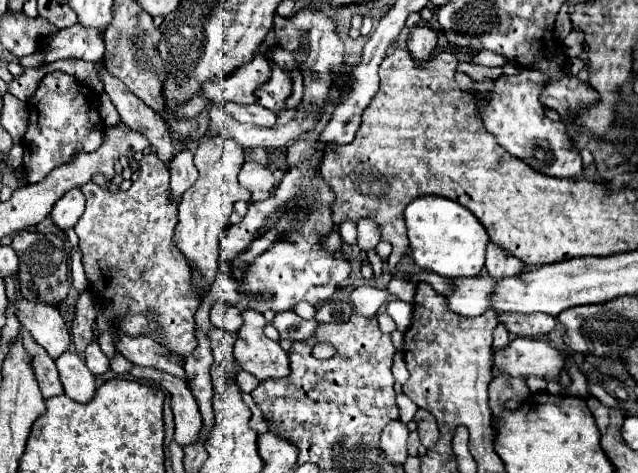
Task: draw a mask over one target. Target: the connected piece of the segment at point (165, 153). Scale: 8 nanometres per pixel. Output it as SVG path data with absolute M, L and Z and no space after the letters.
M95 62L95 66L99 66L97 76L103 82L105 94L119 110L121 122L127 124L131 130L141 132L153 146L155 154L169 166L175 148L171 144L173 140L165 120L157 112L151 112L151 108L145 106L133 92L129 92L127 86L117 76L111 76L111 72L105 68L103 62Z

